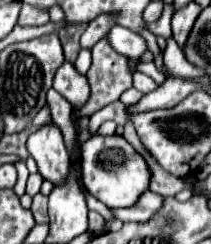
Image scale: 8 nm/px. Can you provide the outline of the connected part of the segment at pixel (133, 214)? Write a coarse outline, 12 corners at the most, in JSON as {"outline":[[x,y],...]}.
{"outline":[[146,190],[134,206],[112,210],[122,222],[148,222],[162,196]]}

